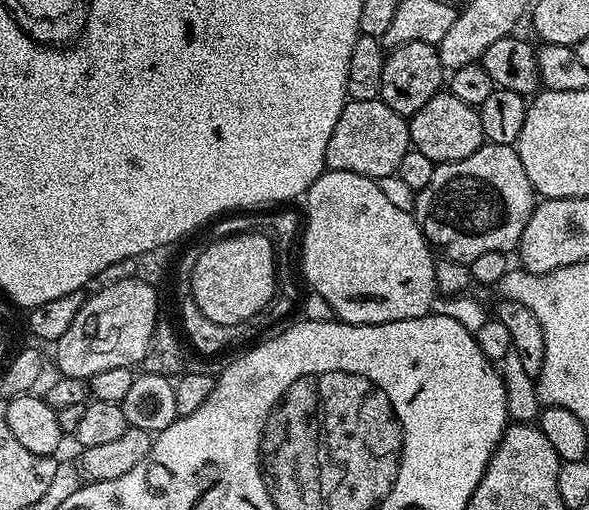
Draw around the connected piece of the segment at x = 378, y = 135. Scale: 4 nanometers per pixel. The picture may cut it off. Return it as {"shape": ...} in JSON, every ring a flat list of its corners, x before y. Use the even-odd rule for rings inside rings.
{"shape":[[349,100,335,122,335,130,331,130,331,142,327,142,325,155,326,169,335,172,354,172,370,176,372,180,384,181,384,176,392,177,397,171,399,162,403,162,403,154,411,151,409,143,409,122,406,117,400,116,384,100]]}

